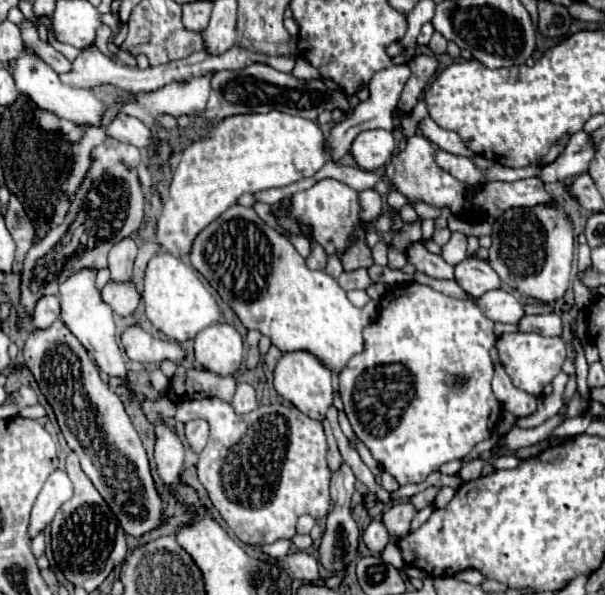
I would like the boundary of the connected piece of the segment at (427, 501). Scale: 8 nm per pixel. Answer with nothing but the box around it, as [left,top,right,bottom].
[410,486,440,510]

